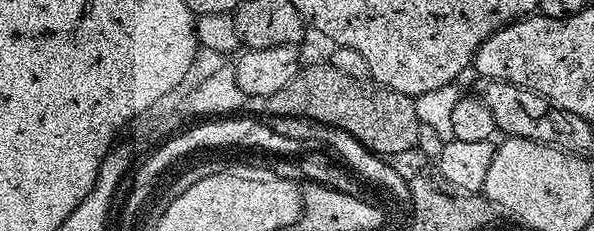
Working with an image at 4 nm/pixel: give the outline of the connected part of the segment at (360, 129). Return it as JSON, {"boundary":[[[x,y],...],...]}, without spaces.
{"boundary":[[[330,62],[300,67],[293,82],[281,86],[281,90],[262,97],[261,104],[268,117],[289,115],[307,118],[325,126],[351,134],[362,146],[379,157],[409,150],[418,142],[417,106],[415,97],[397,90],[389,90],[370,79],[358,80],[341,74]]]}

